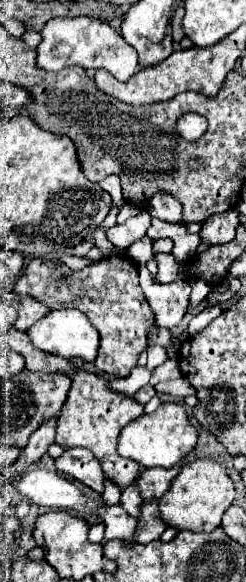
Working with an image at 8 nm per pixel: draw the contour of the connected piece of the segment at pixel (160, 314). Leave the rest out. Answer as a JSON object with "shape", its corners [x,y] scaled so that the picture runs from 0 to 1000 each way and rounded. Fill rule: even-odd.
{"shape":[[[598,457],[565,460],[573,495],[598,509],[598,519],[630,540],[630,550],[663,564],[703,564],[760,536],[776,491],[752,481],[711,481],[695,488],[646,488],[614,478]]]}

